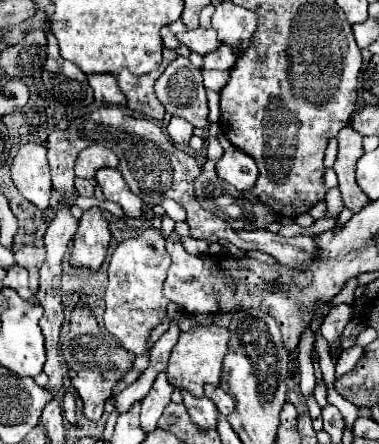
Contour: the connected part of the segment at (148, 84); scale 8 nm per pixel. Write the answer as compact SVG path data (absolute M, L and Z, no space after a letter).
M172 48L163 49L163 58L160 68L144 74L144 76L134 76L130 70L120 70L116 74L118 86L122 88L126 100L128 100L128 108L134 112L140 112L146 118L154 118L154 120L162 120L164 118L164 106L160 104L160 100L154 94L154 82L158 80L158 76L164 72L164 68L176 58L176 50Z

